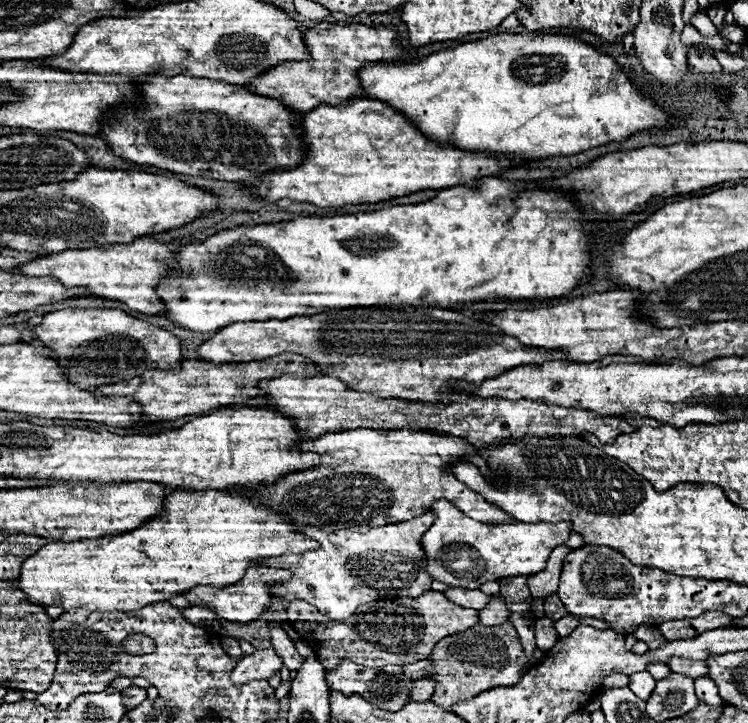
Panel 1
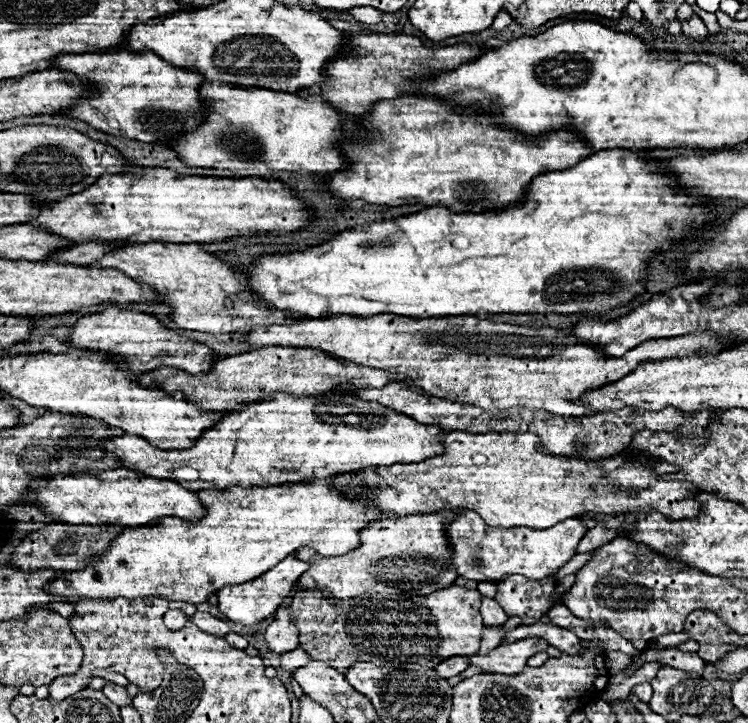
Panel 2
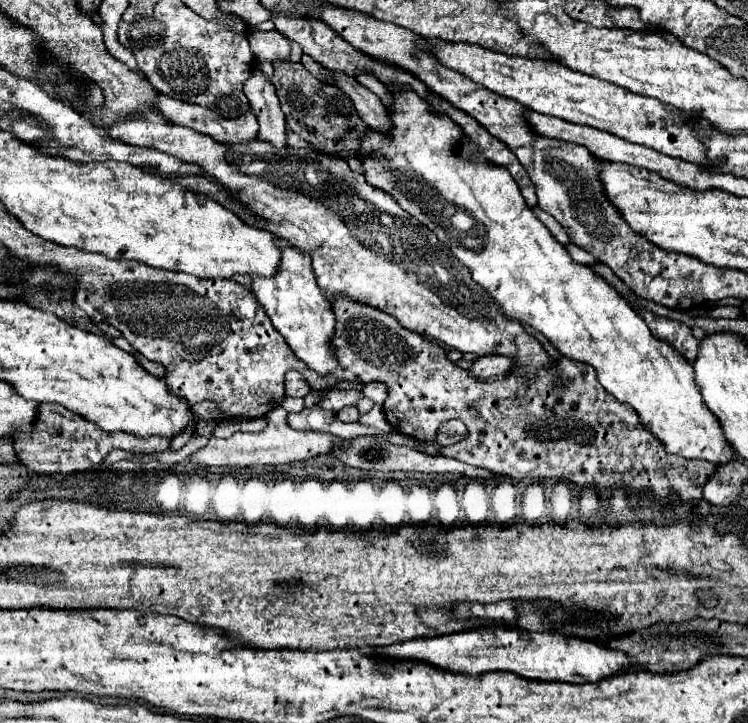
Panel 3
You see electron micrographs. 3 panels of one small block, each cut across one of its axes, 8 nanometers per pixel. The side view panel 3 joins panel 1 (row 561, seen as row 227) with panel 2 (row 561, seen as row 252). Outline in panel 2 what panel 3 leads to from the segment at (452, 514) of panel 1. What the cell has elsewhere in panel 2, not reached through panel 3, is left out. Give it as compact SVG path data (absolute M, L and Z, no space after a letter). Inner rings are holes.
M462 510L448 528L448 540L454 552L454 568L462 578L476 582L500 582L506 576L520 574L528 580L554 576L574 554L588 528L578 518L566 518L546 530L530 528L490 528L476 512Z

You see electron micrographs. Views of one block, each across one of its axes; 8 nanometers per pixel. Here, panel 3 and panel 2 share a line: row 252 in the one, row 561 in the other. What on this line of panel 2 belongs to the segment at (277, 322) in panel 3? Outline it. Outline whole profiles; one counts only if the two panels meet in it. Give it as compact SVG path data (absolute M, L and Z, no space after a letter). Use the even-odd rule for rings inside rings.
M296 554L286 556L280 564L276 564L274 568L270 568L268 572L264 572L256 580L224 586L218 592L218 608L232 622L238 622L238 624L256 624L256 622L272 616L280 608L280 604L284 604L284 600L288 598L288 594L296 586L296 582L302 576L302 572L306 572L306 568L308 568L308 564L302 562L302 560L298 560Z

